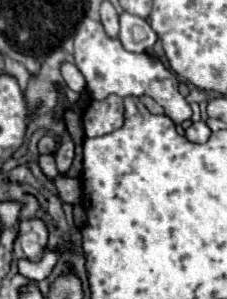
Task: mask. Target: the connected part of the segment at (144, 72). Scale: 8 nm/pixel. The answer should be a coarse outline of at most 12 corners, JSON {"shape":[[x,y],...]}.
{"shape":[[82,20],[74,62],[96,100],[148,95],[176,124],[190,104],[176,74]]}

